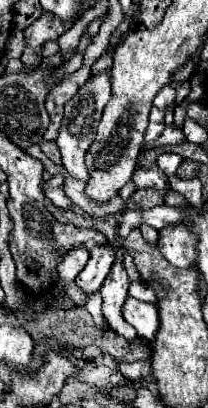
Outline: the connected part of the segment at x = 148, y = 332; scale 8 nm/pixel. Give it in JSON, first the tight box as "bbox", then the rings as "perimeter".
{"bbox":[122,297,160,341],"perimeter":[[[128,297],[124,307],[122,307],[122,315],[138,331],[138,335],[142,339],[154,341],[158,325],[160,325],[158,307],[154,303],[144,303],[144,301],[138,301],[134,297]]]}

